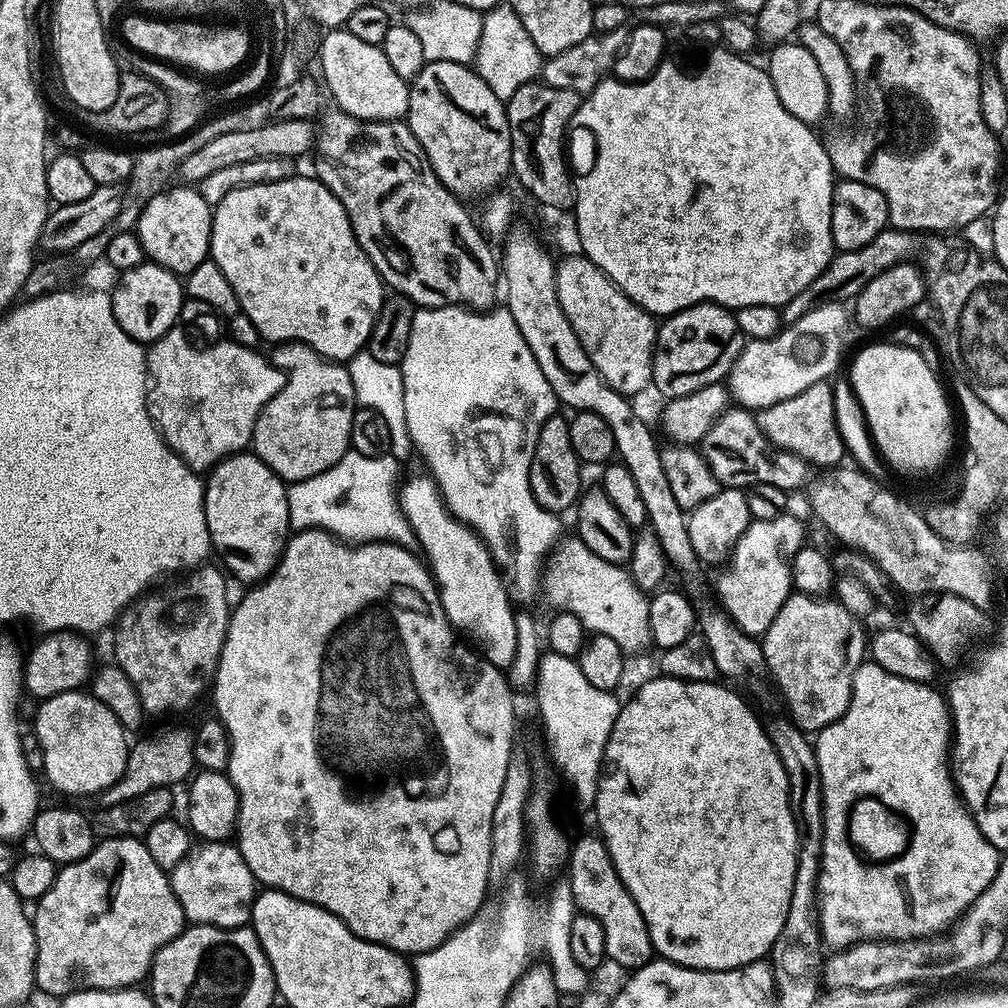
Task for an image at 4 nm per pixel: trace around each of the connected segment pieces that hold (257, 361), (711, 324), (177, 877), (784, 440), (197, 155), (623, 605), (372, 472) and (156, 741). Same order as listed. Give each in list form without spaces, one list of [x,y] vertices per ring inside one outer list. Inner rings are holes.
[[[171,328],[165,336],[151,341],[148,354],[148,413],[156,423],[165,442],[192,467],[197,474],[207,473],[221,460],[245,451],[252,443],[258,414],[282,390],[285,373],[281,372],[267,355],[256,348],[236,344],[230,338],[195,348],[187,340],[185,329]]]
[[[695,304],[675,312],[657,327],[651,383],[667,398],[694,394],[702,386],[719,384],[732,371],[745,343],[735,315],[720,304]]]
[[[223,840],[197,843],[192,851],[186,854],[186,858],[182,858],[182,862],[178,862],[178,866],[171,869],[170,879],[174,894],[184,911],[185,921],[193,925],[209,924],[215,928],[242,928],[251,921],[252,903],[257,898],[258,885],[250,874],[250,866],[246,866],[246,858],[242,858],[235,843]]]
[[[828,380],[814,382],[814,386],[806,386],[802,394],[794,394],[794,398],[786,398],[782,402],[774,402],[774,406],[761,408],[755,413],[762,434],[766,434],[768,443],[788,452],[798,454],[811,465],[821,464],[828,470],[839,465],[846,456],[842,434],[835,422],[833,385]]]
[[[272,120],[257,129],[235,131],[211,139],[206,146],[199,147],[178,167],[178,176],[188,186],[199,185],[202,178],[215,174],[225,166],[238,166],[238,162],[254,162],[254,158],[282,158],[295,161],[296,156],[304,156],[313,151],[317,129],[312,120]]]
[[[573,540],[569,546],[562,548],[563,546],[559,550],[553,551],[547,561],[547,591],[548,588],[552,591],[553,598],[562,603],[560,605],[565,611],[572,612],[579,618],[585,631],[614,638],[614,642],[617,642],[625,653],[643,651],[652,639],[649,632],[649,597],[633,582],[631,573],[621,565],[608,563],[604,559],[598,558],[579,540]]]
[[[348,451],[346,455],[330,470],[322,470],[322,474],[314,474],[314,478],[298,480],[287,485],[288,509],[290,510],[289,525],[293,529],[303,530],[305,528],[331,529],[332,519],[335,516],[348,516],[348,536],[352,542],[387,542],[389,544],[400,544],[403,548],[411,549],[414,544],[412,534],[412,523],[402,507],[401,501],[396,500],[396,475],[402,468],[401,461],[395,456],[367,456]]]
[[[164,732],[161,736],[152,736],[149,740],[140,740],[128,750],[126,770],[114,786],[97,792],[94,797],[97,809],[118,806],[118,802],[126,802],[130,798],[138,798],[138,794],[146,794],[146,790],[155,788],[171,788],[174,784],[184,784],[193,775],[196,759],[192,749],[193,733]]]

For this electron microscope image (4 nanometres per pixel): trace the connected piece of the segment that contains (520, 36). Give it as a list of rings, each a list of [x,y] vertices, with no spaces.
[[[501,3],[499,8],[490,8],[483,13],[481,40],[478,42],[474,67],[480,77],[494,90],[499,100],[507,101],[524,84],[531,84],[539,77],[542,57],[538,46],[526,34],[526,26],[518,18],[511,3]]]

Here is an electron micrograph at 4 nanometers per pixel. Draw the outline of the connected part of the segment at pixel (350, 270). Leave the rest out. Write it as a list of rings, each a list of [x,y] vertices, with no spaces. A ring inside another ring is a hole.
[[[293,174],[282,182],[251,184],[245,188],[230,190],[230,194],[226,194],[226,198],[222,198],[222,202],[214,205],[210,259],[216,263],[218,270],[222,270],[222,274],[226,274],[230,286],[234,286],[234,294],[238,294],[240,311],[246,314],[246,318],[250,318],[250,322],[254,322],[254,326],[258,326],[261,341],[272,340],[273,345],[289,342],[305,344],[314,349],[319,356],[324,356],[328,360],[347,362],[354,354],[365,351],[370,338],[370,330],[374,330],[374,322],[386,299],[386,285],[380,279],[378,270],[370,262],[370,258],[362,250],[362,246],[350,226],[350,218],[346,214],[342,202],[338,202],[338,198],[334,198],[334,194],[325,184],[321,184],[311,175],[308,176]]]

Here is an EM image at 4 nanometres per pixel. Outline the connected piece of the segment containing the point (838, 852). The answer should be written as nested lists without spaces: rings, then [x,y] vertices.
[[[871,662],[860,664],[854,674],[850,706],[834,723],[823,728],[821,732],[815,733],[814,747],[816,757],[818,758],[818,770],[822,774],[822,798],[824,799],[824,849],[822,850],[822,858],[820,859],[820,886],[818,889],[820,898],[820,934],[824,937],[825,945],[831,946],[833,949],[839,950],[846,948],[850,944],[858,943],[859,940],[916,940],[919,936],[932,936],[937,932],[945,931],[945,929],[960,919],[961,914],[974,902],[974,898],[978,898],[978,894],[982,894],[982,890],[986,890],[986,886],[990,886],[990,882],[1000,865],[1001,853],[978,830],[978,826],[972,820],[968,809],[965,808],[964,802],[960,798],[960,793],[957,792],[955,783],[950,775],[950,713],[948,710],[948,701],[941,693],[939,696],[931,688],[932,686],[928,682],[898,678],[894,674],[882,670],[882,666]]]

